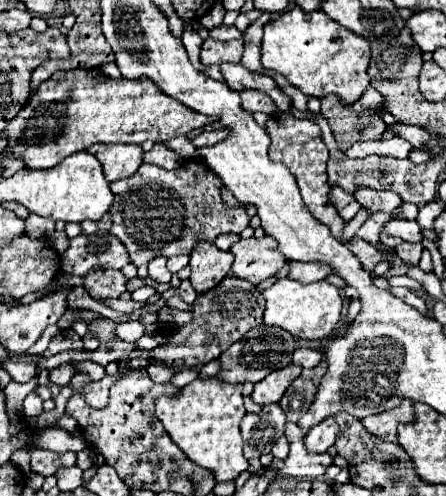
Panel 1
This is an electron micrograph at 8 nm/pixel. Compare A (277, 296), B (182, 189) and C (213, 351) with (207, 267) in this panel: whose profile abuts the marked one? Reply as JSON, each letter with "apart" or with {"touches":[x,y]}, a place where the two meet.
{"A":"apart","B":{"touches":[198,241]},"C":{"touches":[215,285]}}

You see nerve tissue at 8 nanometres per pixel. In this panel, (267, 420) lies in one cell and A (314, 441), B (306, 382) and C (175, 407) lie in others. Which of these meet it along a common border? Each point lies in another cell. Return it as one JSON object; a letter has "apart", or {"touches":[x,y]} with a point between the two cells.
{"A":"apart","B":{"touches":[283,411]},"C":{"touches":[242,437]}}

